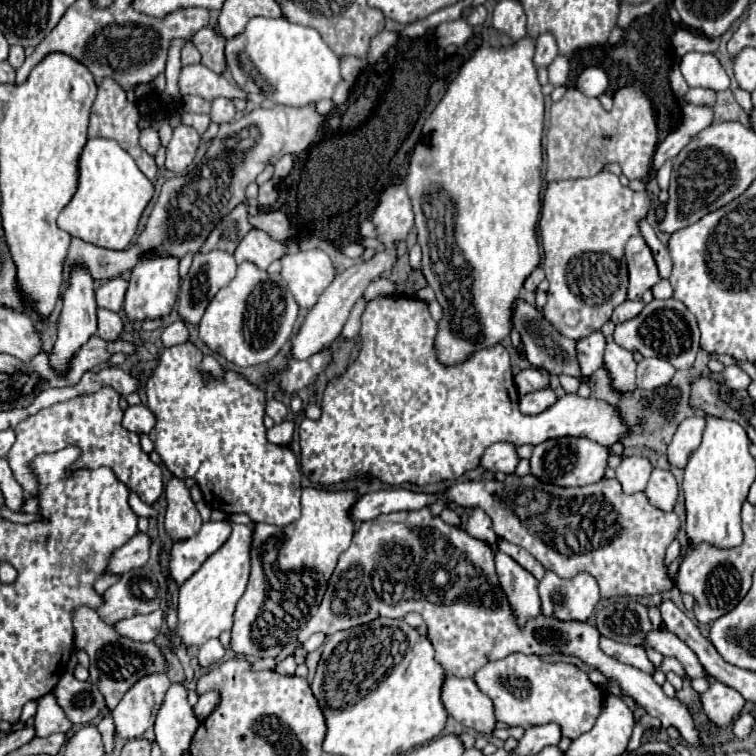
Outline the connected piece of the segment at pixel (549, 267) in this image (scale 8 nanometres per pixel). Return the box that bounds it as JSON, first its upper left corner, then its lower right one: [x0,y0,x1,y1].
[538,173,652,339]

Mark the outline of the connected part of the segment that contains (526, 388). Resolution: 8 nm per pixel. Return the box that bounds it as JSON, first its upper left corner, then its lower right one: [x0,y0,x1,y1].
[514,369,550,395]

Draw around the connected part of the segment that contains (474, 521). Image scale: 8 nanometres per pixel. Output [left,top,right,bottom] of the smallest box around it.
[462,509,496,545]

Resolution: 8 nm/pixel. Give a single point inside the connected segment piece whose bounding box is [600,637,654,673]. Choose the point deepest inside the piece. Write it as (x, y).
(630, 654)

